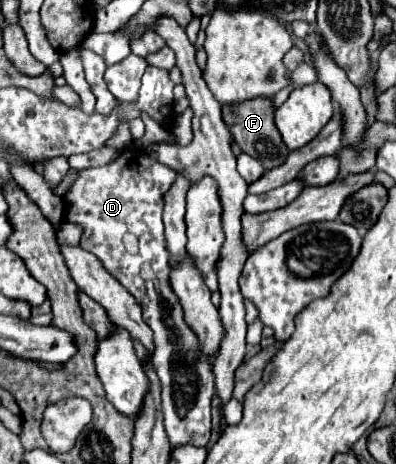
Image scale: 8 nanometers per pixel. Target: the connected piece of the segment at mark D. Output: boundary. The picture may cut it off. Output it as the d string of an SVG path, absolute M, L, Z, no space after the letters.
M126 149L120 157L104 167L84 169L76 173L74 183L70 185L68 193L62 197L66 205L64 221L82 227L80 247L84 251L94 253L104 269L118 279L126 291L138 301L144 313L144 321L154 331L154 345L156 351L152 355L154 369L162 383L162 415L164 415L164 429L170 439L170 447L180 447L184 443L192 443L194 447L206 447L210 441L210 401L214 395L214 373L212 365L206 361L206 355L198 349L198 341L194 333L182 319L182 307L178 297L170 287L170 265L168 253L164 247L164 225L162 225L162 209L164 209L164 193L174 185L178 173L162 163L156 163L146 155L146 151Z

